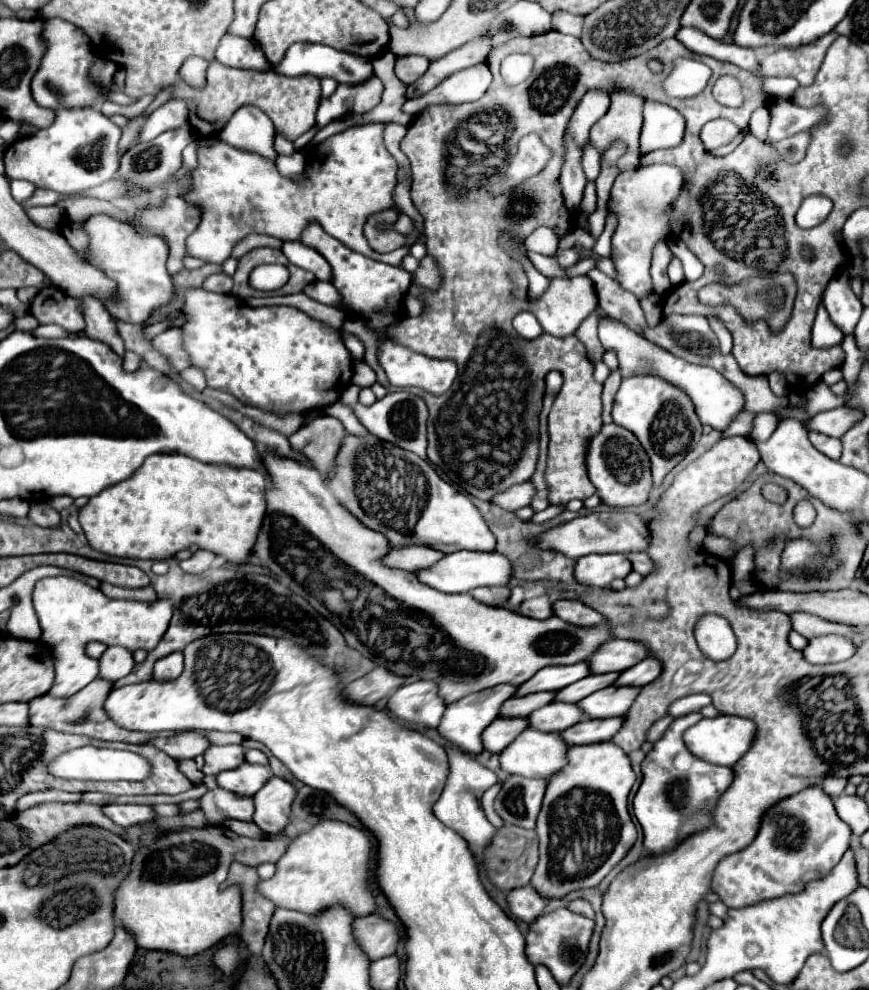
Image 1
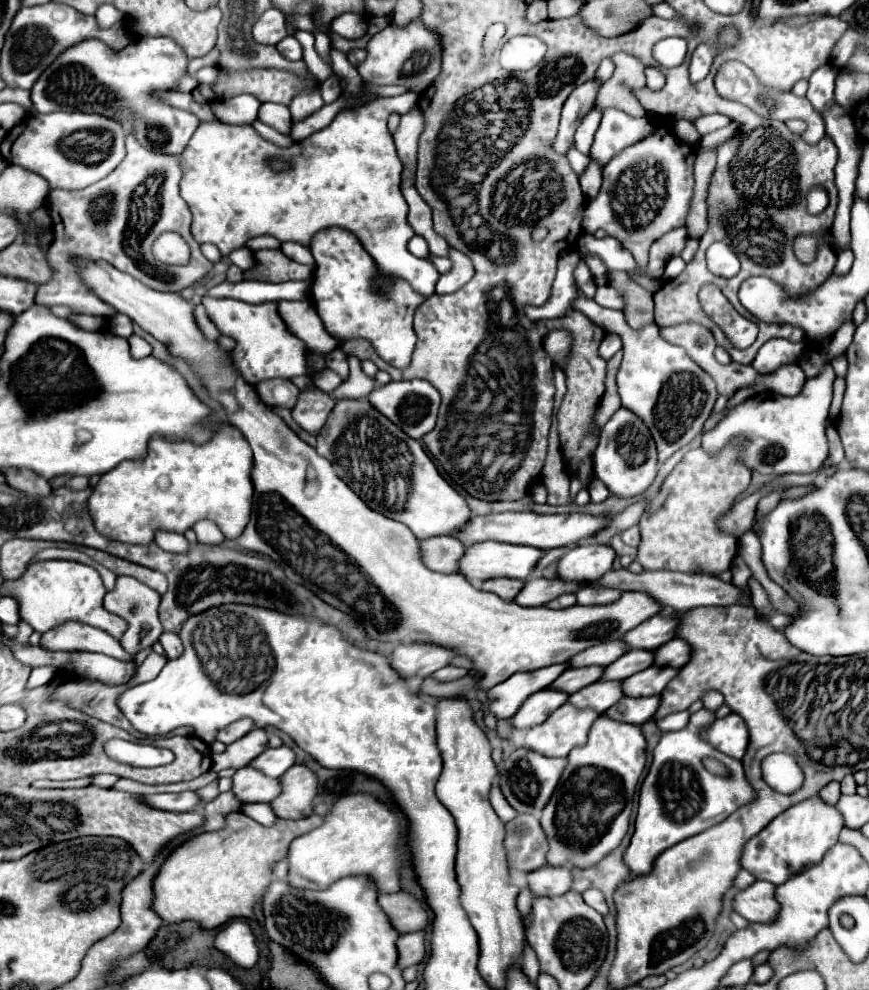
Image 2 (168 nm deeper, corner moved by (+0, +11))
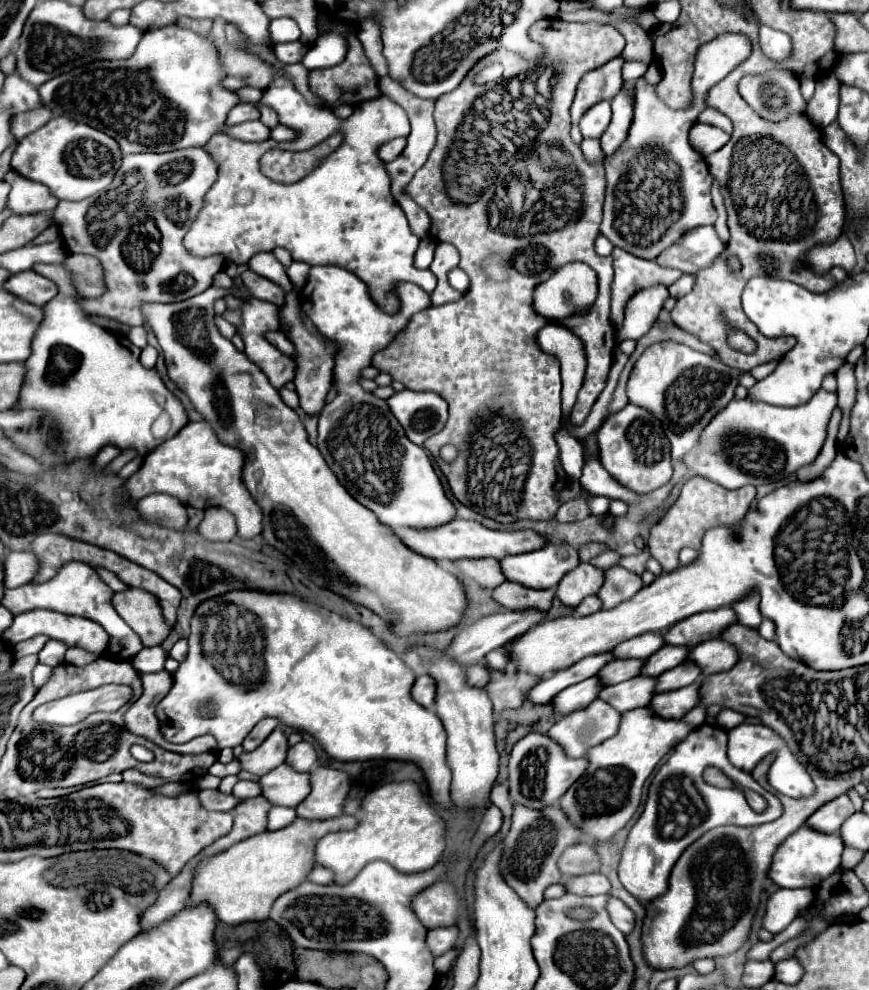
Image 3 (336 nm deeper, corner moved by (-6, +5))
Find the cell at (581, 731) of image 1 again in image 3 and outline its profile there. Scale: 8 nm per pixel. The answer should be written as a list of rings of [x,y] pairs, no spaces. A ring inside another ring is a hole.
[[[699,681],[671,693],[653,695],[647,709],[651,709],[661,719],[681,719],[687,711],[691,711],[697,705],[697,701],[699,701]]]

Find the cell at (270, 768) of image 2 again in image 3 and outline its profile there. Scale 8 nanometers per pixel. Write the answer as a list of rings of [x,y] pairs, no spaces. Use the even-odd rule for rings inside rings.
[[[301,741],[301,743],[297,743],[295,747],[291,747],[291,749],[287,751],[285,763],[287,763],[291,769],[299,771],[299,773],[307,773],[307,771],[311,771],[311,769],[315,767],[315,763],[317,763],[315,749],[311,747],[311,743]]]

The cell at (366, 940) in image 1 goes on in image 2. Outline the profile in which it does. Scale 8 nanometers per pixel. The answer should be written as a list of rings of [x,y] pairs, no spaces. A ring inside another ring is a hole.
[[[399,891],[399,893],[385,893],[379,897],[381,907],[389,915],[393,927],[405,935],[411,931],[425,929],[429,923],[429,911],[427,907],[415,899],[413,895]]]

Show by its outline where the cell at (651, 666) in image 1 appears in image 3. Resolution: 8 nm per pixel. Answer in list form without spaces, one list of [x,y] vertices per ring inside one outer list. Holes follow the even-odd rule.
[[[711,639],[695,645],[695,649],[689,651],[687,659],[699,665],[703,677],[707,677],[711,673],[731,669],[737,661],[737,649],[721,639]]]

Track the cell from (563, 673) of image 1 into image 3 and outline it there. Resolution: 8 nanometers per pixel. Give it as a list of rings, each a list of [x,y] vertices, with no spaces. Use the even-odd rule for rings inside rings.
[[[645,633],[645,635],[619,643],[611,651],[611,655],[613,655],[613,659],[647,659],[651,653],[655,653],[663,645],[665,643],[659,633]]]

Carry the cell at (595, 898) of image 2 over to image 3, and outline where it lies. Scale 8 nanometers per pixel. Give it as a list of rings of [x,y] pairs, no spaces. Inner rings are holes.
[[[609,899],[607,901],[607,913],[611,917],[611,921],[627,935],[631,933],[633,925],[635,925],[635,915],[631,913],[631,909],[627,909],[627,905],[623,905],[619,899]]]

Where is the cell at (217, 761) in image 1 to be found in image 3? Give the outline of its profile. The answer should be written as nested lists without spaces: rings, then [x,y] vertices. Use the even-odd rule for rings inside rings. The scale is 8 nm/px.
[[[277,727],[255,751],[241,753],[237,759],[243,771],[263,775],[271,769],[279,767],[287,755],[287,735],[281,727]]]

